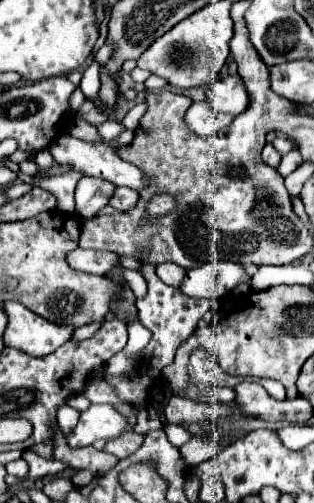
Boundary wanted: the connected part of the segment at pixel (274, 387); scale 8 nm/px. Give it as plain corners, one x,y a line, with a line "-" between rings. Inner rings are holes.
255,378
253,382
259,382
259,384
269,392
271,398
277,398
277,400
285,398
285,386
283,386
281,382
277,382
277,380
269,380
269,378

